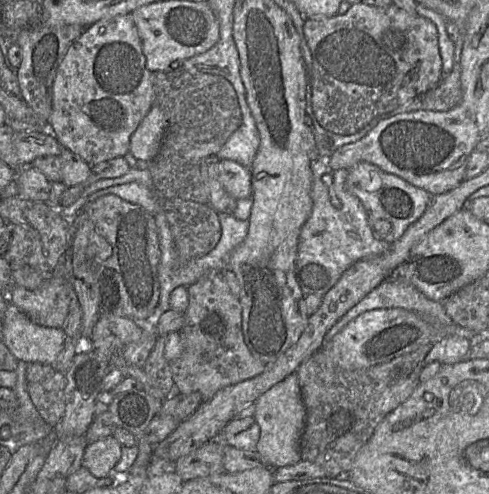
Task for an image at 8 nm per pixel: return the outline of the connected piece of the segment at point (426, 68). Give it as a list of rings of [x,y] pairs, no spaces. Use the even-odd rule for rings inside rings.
[[[361,2],[342,15],[305,18],[303,31],[312,56],[313,112],[319,124],[332,133],[354,134],[376,117],[433,90],[443,78],[436,26],[393,3],[376,7]]]

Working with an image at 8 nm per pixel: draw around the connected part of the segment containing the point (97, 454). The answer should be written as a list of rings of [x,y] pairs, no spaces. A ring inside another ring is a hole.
[[[114,436],[101,438],[87,445],[82,466],[97,478],[107,477],[120,461],[121,452],[122,444]]]

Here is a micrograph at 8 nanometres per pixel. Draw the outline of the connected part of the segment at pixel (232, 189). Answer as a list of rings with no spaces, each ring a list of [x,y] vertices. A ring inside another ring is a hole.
[[[221,159],[218,175],[224,189],[236,200],[252,196],[251,169],[233,160]]]

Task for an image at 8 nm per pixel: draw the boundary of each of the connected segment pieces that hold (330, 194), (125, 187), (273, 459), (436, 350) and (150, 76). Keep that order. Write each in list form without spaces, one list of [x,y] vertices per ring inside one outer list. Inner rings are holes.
[[[318,158],[311,162],[311,173],[312,211],[300,232],[295,275],[304,297],[312,294],[323,297],[352,264],[383,254],[390,244],[374,235],[362,203],[347,190],[348,170],[332,169],[326,158]]]
[[[130,182],[99,190],[92,194],[89,201],[98,197],[113,194],[132,204],[139,205],[155,216],[161,209],[161,202],[165,199],[153,187],[147,187],[138,182]]]
[[[296,373],[286,377],[256,400],[254,419],[261,429],[256,451],[266,460],[268,467],[275,470],[301,461],[306,408]]]
[[[447,336],[432,344],[424,360],[424,366],[434,361],[442,365],[456,364],[469,359],[473,342],[463,336]]]
[[[131,13],[97,21],[88,26],[86,30],[70,45],[57,68],[53,83],[53,100],[52,112],[49,117],[49,131],[57,138],[65,149],[80,156],[90,166],[116,157],[124,157],[124,155],[129,152],[131,135],[154,104],[154,76],[154,72],[151,72],[146,67],[146,60],[142,51],[142,42]]]

